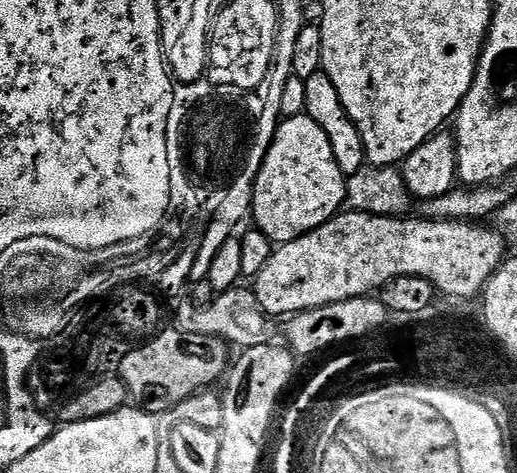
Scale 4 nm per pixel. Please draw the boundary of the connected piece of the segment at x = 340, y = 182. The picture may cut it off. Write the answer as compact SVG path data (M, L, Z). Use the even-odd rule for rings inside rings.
M305 114L280 119L275 137L261 162L261 170L255 179L255 189L251 204L251 216L255 220L254 227L263 232L276 245L293 242L314 228L329 222L338 216L347 198L347 182L343 171L337 166L337 158L333 158L333 146L329 146L329 138L325 138L325 130L313 122Z

